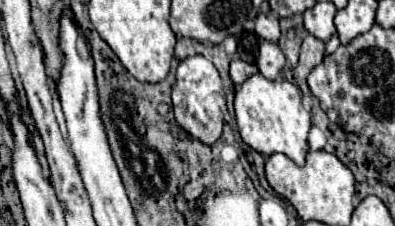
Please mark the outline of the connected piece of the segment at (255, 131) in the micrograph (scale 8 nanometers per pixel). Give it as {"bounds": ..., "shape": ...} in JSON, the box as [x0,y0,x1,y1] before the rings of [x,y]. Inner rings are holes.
{"bounds":[234,72,310,166],"shape":[[[260,72],[248,76],[234,96],[234,110],[238,120],[238,130],[242,140],[260,152],[270,156],[274,152],[286,154],[298,166],[304,164],[308,154],[308,130],[310,130],[310,112],[302,106],[302,92],[296,84],[288,80],[268,80]]]}

